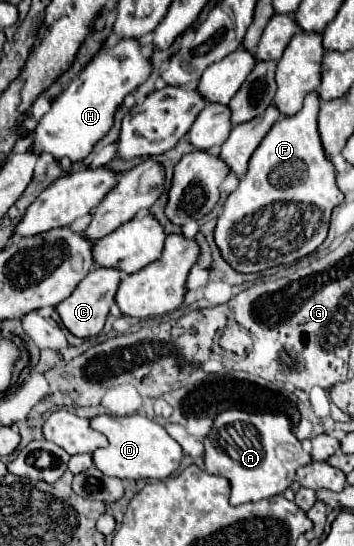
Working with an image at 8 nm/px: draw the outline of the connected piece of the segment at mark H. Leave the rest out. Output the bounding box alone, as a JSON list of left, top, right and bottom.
[31,39,151,161]

